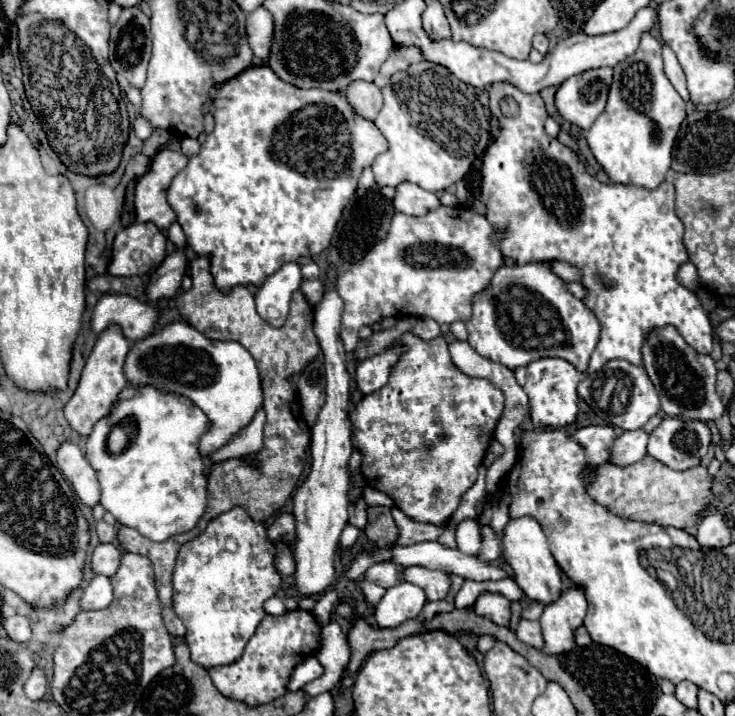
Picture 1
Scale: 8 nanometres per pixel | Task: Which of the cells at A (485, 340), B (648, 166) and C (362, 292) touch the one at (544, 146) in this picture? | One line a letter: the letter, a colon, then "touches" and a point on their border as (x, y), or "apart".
A: touches (599, 331)
B: touches (639, 186)
C: touches (501, 251)

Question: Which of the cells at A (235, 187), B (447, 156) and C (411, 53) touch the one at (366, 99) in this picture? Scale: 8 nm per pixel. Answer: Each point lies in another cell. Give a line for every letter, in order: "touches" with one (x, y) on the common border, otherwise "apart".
A: touches (355, 111)
B: touches (381, 107)
C: touches (377, 86)

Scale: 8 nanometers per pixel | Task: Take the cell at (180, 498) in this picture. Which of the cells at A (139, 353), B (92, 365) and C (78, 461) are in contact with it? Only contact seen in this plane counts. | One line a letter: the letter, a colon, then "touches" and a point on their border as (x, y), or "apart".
A: touches (191, 402)
B: touches (108, 412)
C: touches (95, 472)

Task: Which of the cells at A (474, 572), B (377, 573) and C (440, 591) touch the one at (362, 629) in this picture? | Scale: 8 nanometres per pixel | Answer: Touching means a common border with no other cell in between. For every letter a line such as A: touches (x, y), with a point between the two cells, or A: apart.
A: touches (458, 575)
B: apart
C: touches (447, 591)

